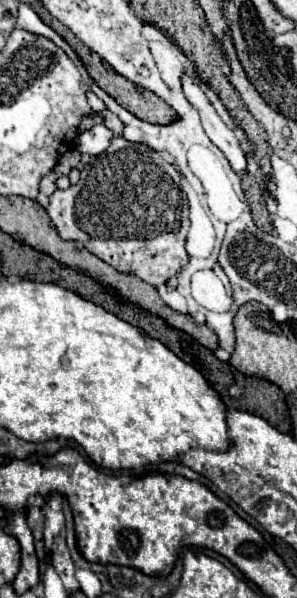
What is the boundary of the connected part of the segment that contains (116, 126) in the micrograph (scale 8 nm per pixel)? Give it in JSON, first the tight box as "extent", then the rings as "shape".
{"extent":[98,109,122,135],"shape":[[[104,109],[104,111],[98,111],[98,115],[102,117],[104,125],[106,125],[114,135],[120,135],[120,133],[122,133],[122,121],[118,121],[118,117],[114,117],[114,113],[110,113],[108,109]]]}

